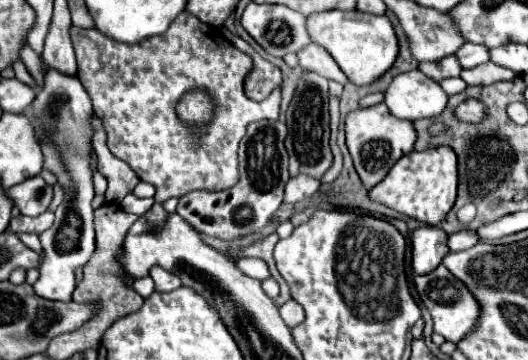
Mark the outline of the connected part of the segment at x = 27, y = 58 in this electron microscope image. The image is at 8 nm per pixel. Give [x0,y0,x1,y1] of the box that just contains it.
[20,45,44,87]

